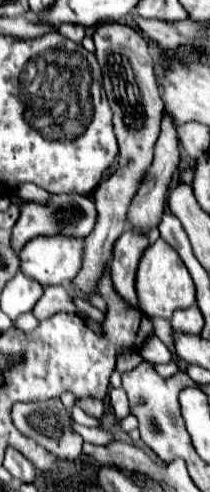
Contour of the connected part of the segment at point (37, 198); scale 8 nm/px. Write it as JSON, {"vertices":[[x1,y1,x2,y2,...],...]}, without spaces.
{"vertices":[[24,184,24,186,16,188,16,196,20,196,26,202,42,202,48,198,48,192,38,188,36,184]]}

